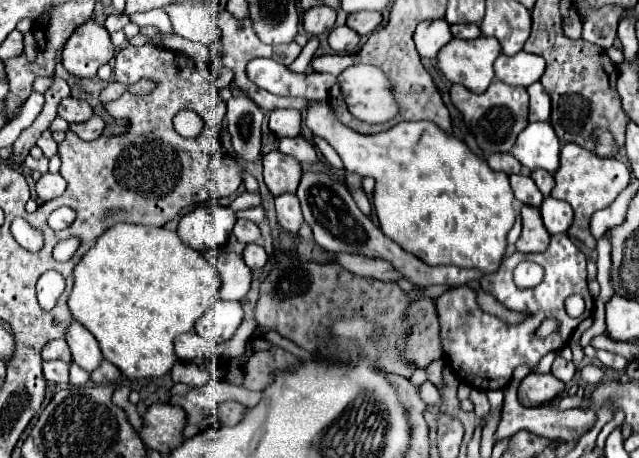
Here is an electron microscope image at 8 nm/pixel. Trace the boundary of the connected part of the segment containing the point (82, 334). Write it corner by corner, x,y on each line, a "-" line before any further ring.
71,321
71,329
65,331
65,341
73,353
73,363
85,371
93,371
103,361
97,339
79,321

